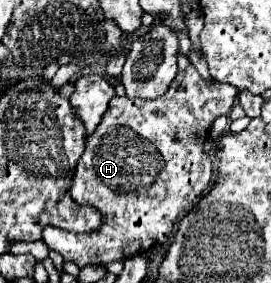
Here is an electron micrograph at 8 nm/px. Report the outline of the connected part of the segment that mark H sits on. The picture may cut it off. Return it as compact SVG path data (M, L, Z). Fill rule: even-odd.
M193 65L179 69L177 77L169 85L167 93L159 99L129 99L113 97L109 111L103 121L87 139L85 153L77 163L77 171L71 185L71 197L79 203L93 205L101 213L101 227L91 233L69 233L57 227L47 227L43 231L43 241L49 249L57 251L65 261L73 261L77 267L85 265L107 265L111 261L125 261L133 255L147 253L159 243L167 243L175 221L191 207L209 187L211 181L211 159L203 151L207 131L213 121L227 115L235 103L237 89L227 83L205 81Z

